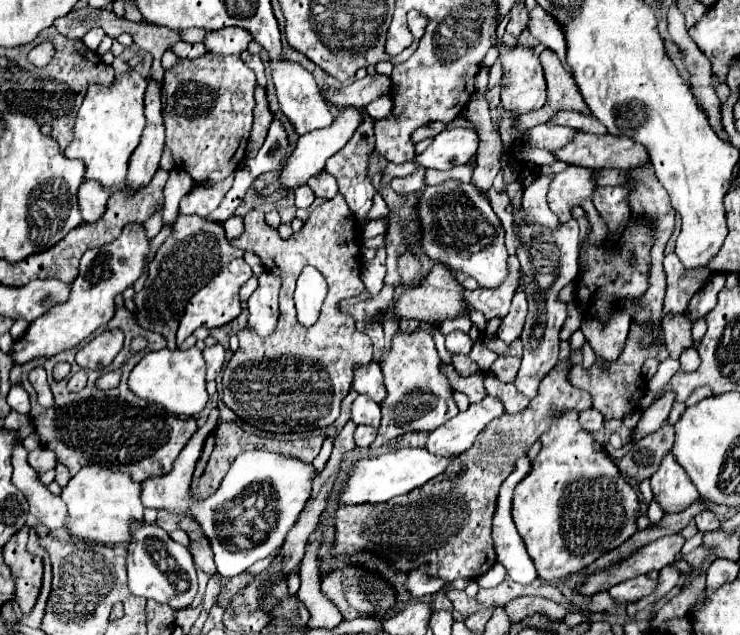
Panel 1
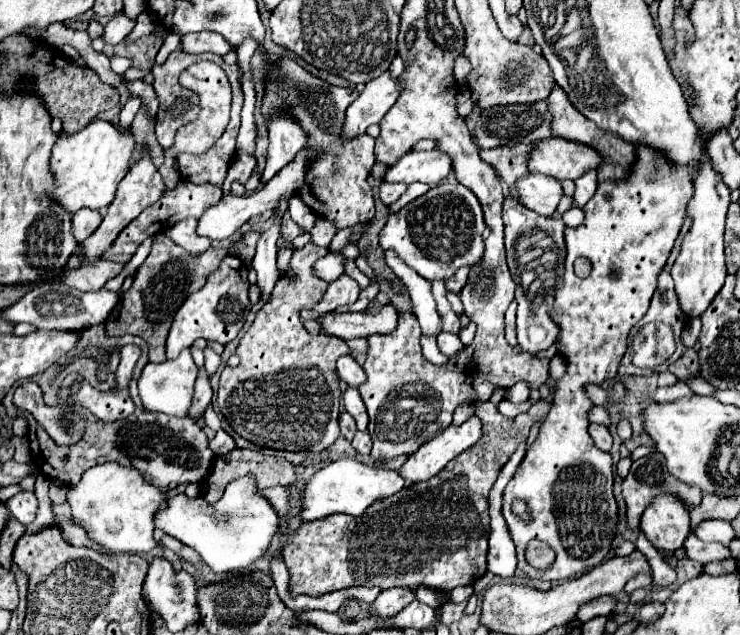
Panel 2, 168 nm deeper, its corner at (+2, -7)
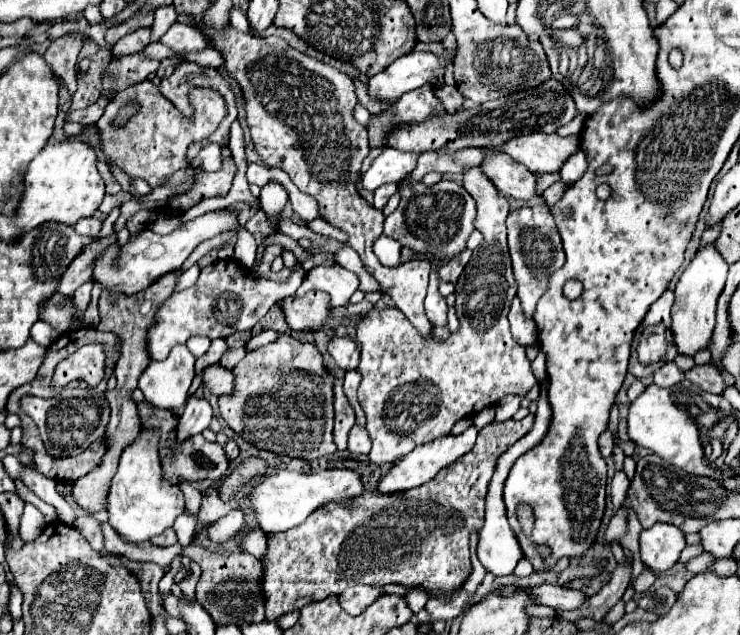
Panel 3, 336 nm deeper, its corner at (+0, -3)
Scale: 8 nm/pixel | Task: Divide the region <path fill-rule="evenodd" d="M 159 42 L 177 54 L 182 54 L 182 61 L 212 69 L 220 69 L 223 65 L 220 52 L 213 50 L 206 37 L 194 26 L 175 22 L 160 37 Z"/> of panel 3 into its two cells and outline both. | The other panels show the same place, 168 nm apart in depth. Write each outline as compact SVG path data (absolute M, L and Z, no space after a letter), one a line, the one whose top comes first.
M175 22L170 29L160 37L160 43L167 45L170 50L177 54L189 51L201 51L211 47L206 37L194 26L181 22Z
M212 46L201 51L189 51L181 55L182 61L196 63L202 67L220 69L223 65L222 55L220 52L213 50Z

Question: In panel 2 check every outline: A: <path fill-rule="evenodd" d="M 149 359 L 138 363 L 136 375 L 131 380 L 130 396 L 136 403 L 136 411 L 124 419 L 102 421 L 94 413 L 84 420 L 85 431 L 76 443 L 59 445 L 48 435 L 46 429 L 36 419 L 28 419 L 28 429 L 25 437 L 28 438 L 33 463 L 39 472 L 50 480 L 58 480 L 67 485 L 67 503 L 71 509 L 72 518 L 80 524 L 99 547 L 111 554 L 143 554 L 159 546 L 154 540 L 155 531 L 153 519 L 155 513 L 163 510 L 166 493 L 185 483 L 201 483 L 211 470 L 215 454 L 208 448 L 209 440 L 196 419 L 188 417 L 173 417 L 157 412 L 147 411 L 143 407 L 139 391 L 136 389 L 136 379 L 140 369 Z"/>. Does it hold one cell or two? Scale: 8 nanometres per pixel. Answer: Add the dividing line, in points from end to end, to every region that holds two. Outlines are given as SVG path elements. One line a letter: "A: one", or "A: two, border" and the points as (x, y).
A: two, border (67, 486), (77, 482), (88, 468), (108, 461), (136, 469), (165, 495)

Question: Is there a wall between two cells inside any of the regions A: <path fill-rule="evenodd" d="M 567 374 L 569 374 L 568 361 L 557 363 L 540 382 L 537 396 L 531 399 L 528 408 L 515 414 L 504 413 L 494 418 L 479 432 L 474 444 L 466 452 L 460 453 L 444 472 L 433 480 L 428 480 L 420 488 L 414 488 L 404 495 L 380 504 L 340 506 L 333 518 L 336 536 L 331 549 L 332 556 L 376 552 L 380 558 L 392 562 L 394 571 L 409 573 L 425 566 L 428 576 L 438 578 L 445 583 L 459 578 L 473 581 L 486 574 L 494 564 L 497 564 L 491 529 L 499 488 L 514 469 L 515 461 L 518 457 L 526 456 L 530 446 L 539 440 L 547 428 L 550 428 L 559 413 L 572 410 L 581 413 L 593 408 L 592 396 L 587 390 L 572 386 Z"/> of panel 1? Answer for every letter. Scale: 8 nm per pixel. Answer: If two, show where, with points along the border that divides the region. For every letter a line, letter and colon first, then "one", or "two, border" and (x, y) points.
A: one

